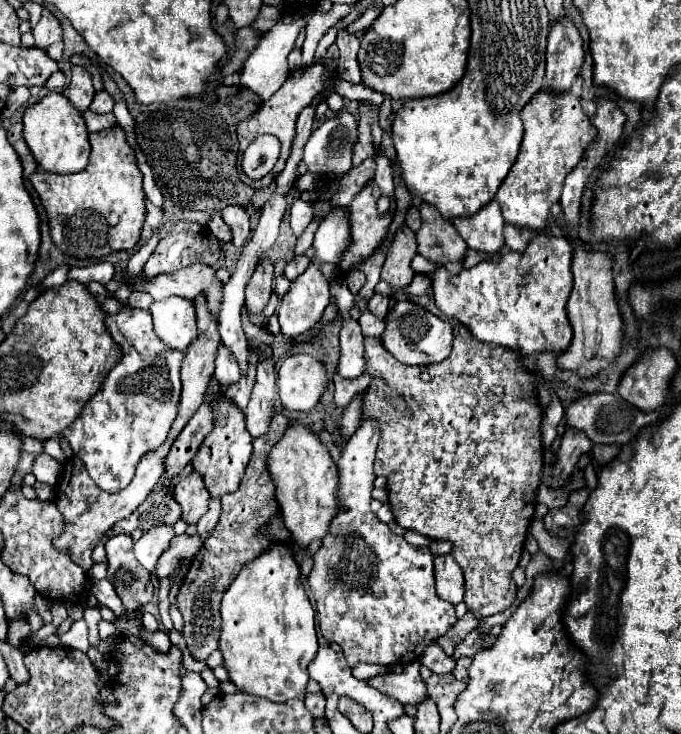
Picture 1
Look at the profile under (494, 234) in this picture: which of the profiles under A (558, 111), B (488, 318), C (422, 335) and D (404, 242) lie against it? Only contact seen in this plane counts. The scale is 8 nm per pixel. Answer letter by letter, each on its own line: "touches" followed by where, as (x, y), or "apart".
A: touches (500, 209)
B: touches (496, 253)
C: apart
D: apart

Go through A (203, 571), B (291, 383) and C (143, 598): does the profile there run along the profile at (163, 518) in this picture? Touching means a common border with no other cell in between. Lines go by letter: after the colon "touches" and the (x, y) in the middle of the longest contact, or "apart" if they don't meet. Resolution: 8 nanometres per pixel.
A: apart
B: apart
C: touches (117, 534)

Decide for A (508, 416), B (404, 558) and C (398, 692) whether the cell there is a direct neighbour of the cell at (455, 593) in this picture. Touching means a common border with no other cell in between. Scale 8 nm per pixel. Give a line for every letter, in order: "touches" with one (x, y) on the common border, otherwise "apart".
A: touches (462, 574)
B: touches (435, 586)
C: apart

